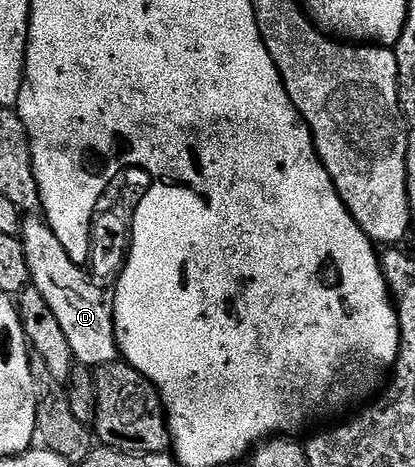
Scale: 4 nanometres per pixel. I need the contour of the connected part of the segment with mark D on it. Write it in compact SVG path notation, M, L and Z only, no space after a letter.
M30 214L22 221L20 239L30 270L30 284L44 296L44 301L59 319L60 327L71 347L75 361L91 370L119 359L118 335L114 332L114 312L108 310L105 291L86 277L87 269L68 258L68 250L60 246L56 234L38 214Z

